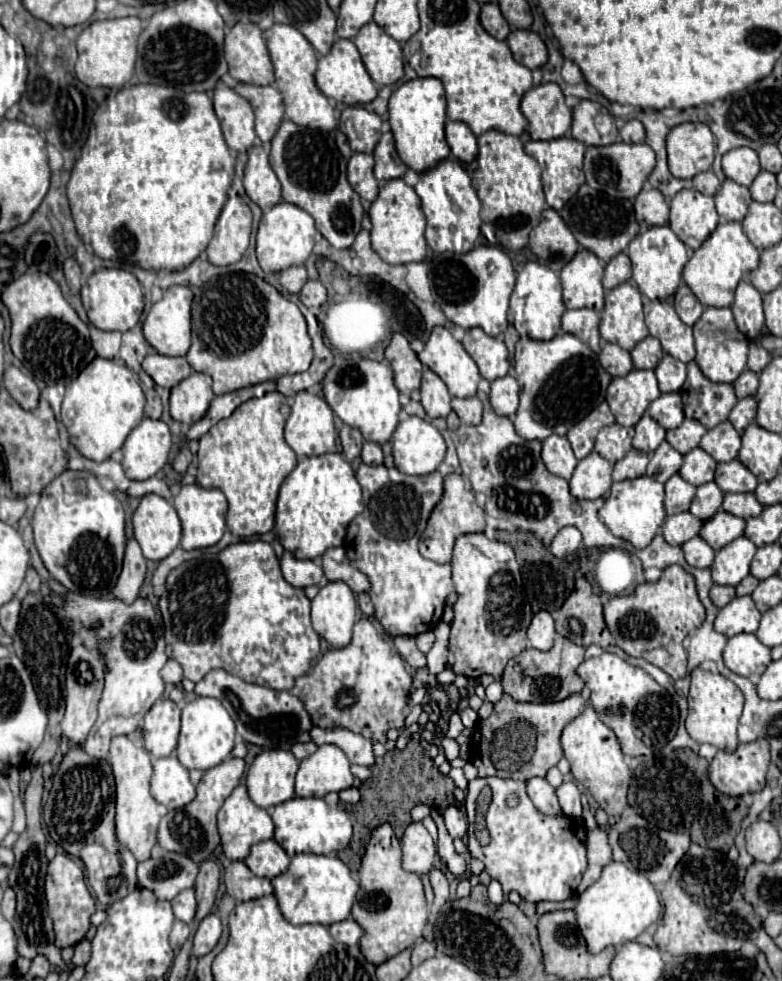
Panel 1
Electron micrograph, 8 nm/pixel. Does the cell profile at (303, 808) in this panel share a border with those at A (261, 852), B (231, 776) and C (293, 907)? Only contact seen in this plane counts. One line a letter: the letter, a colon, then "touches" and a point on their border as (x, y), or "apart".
A: touches (281, 847)
B: apart
C: touches (313, 853)

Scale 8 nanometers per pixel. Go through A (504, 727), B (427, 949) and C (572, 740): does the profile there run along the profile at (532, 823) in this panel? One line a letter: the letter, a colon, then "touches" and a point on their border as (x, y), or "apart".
A: touches (502, 776)
B: apart
C: apart

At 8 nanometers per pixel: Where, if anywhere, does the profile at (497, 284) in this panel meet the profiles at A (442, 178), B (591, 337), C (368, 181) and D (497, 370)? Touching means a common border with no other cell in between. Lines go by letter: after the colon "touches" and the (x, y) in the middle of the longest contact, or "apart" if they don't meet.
A: touches (455, 252)
B: apart
C: apart
D: touches (484, 331)

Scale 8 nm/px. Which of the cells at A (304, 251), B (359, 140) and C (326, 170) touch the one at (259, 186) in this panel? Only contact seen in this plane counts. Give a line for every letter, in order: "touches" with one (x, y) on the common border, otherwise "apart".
A: touches (273, 206)
B: apart
C: touches (275, 174)

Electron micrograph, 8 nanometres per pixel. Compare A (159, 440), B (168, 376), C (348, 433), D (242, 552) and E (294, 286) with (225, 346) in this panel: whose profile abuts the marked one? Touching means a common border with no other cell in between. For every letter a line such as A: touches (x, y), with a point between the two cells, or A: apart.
A: apart
B: touches (188, 363)
C: apart
D: apart
E: touches (283, 292)

